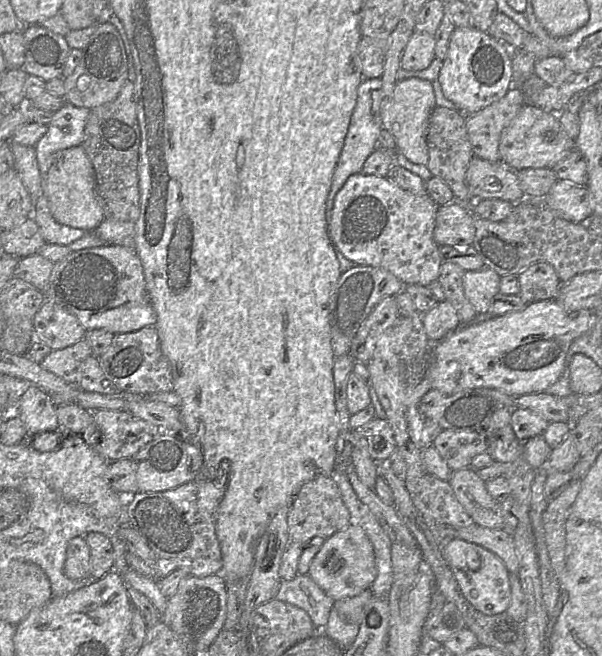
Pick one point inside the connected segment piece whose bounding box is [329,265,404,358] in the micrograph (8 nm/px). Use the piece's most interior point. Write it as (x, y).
(358, 290)

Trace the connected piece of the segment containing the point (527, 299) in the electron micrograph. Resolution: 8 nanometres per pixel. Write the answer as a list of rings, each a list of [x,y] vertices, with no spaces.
[[[537,261],[518,274],[519,296],[526,304],[549,300],[558,294],[560,278],[554,267],[545,261]]]

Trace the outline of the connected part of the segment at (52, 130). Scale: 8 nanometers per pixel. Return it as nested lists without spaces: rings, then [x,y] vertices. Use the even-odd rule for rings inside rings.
[[[65,102],[54,113],[47,132],[34,146],[41,177],[49,171],[58,152],[83,143],[89,112],[88,108],[76,107]]]

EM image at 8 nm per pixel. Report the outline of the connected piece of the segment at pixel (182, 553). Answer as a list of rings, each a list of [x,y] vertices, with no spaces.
[[[223,472],[209,481],[192,480],[171,490],[163,492],[138,491],[129,495],[126,511],[131,526],[145,539],[149,548],[158,559],[173,559],[185,568],[190,575],[205,577],[218,574],[222,568],[220,544],[215,531],[215,519],[218,506],[225,494],[227,482]]]

